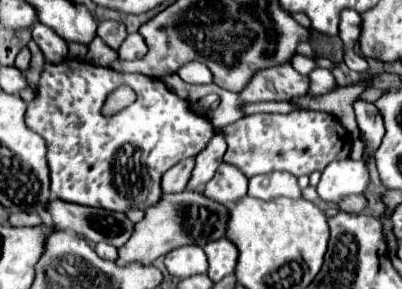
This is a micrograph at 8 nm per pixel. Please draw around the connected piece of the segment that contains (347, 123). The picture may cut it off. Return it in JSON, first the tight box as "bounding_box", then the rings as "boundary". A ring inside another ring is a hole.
{"bounding_box":[288,85,366,140],"boundary":[[[348,85],[348,87],[336,87],[330,93],[324,95],[300,95],[298,99],[290,99],[288,103],[298,107],[298,109],[312,109],[312,111],[326,111],[336,117],[342,126],[350,133],[352,140],[361,137],[355,113],[353,109],[356,97],[366,89],[366,85]],[[348,91],[350,91],[350,101],[348,101]]]}

